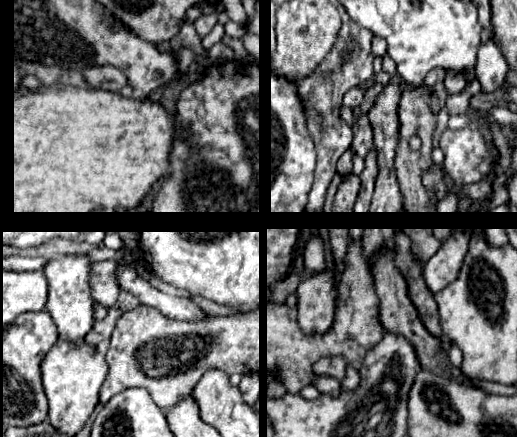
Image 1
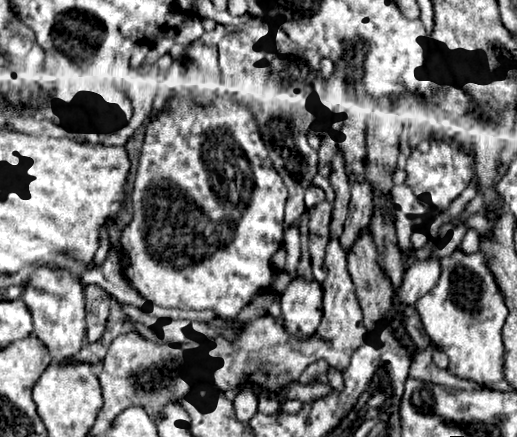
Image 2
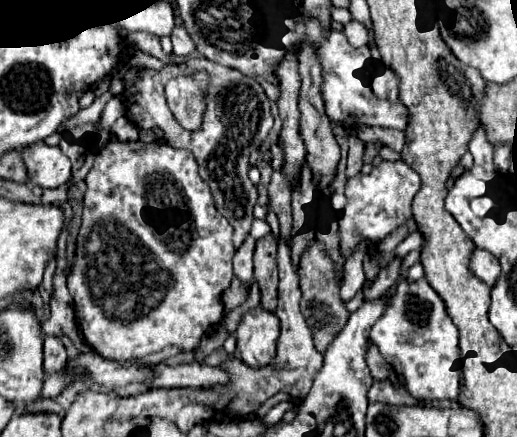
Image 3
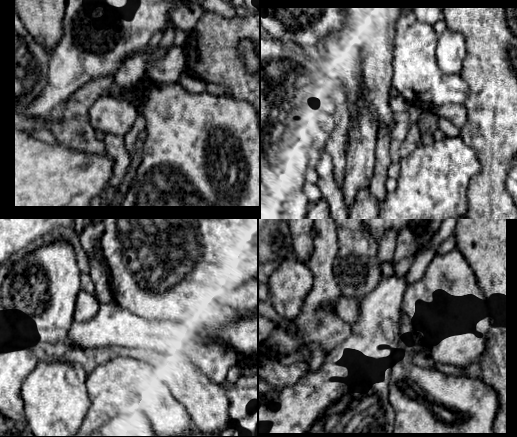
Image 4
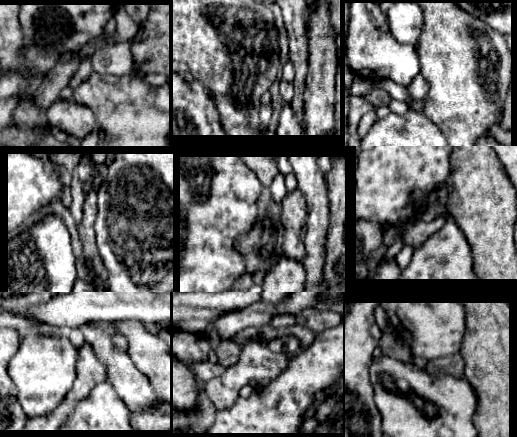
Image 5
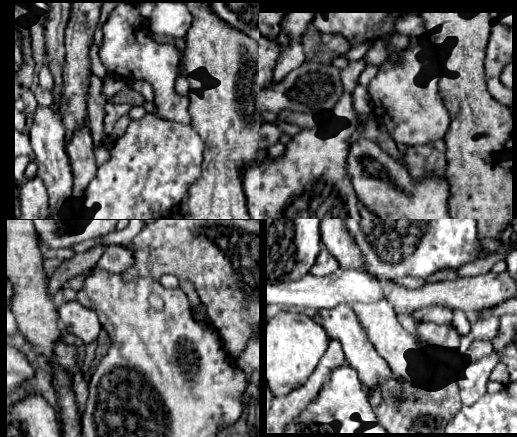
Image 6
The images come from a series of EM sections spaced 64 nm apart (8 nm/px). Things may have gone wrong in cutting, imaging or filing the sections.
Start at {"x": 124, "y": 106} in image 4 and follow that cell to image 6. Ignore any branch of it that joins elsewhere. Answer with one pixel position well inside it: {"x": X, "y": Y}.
{"x": 81, "y": 321}

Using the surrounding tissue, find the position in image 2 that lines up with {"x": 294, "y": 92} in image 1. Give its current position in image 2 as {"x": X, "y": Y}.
{"x": 261, "y": 123}

